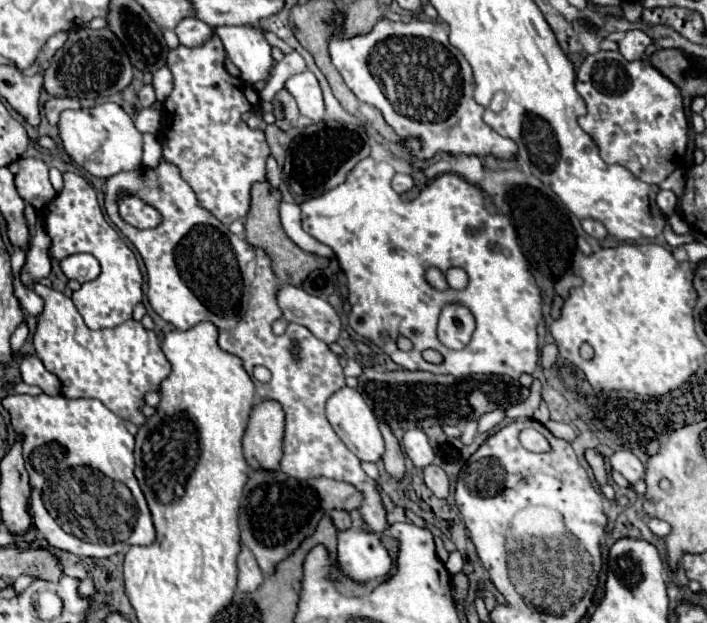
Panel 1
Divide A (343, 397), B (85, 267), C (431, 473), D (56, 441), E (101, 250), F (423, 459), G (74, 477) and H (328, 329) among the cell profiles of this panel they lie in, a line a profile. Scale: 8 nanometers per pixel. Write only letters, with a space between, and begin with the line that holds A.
A
B
C
D G
E
F
H

